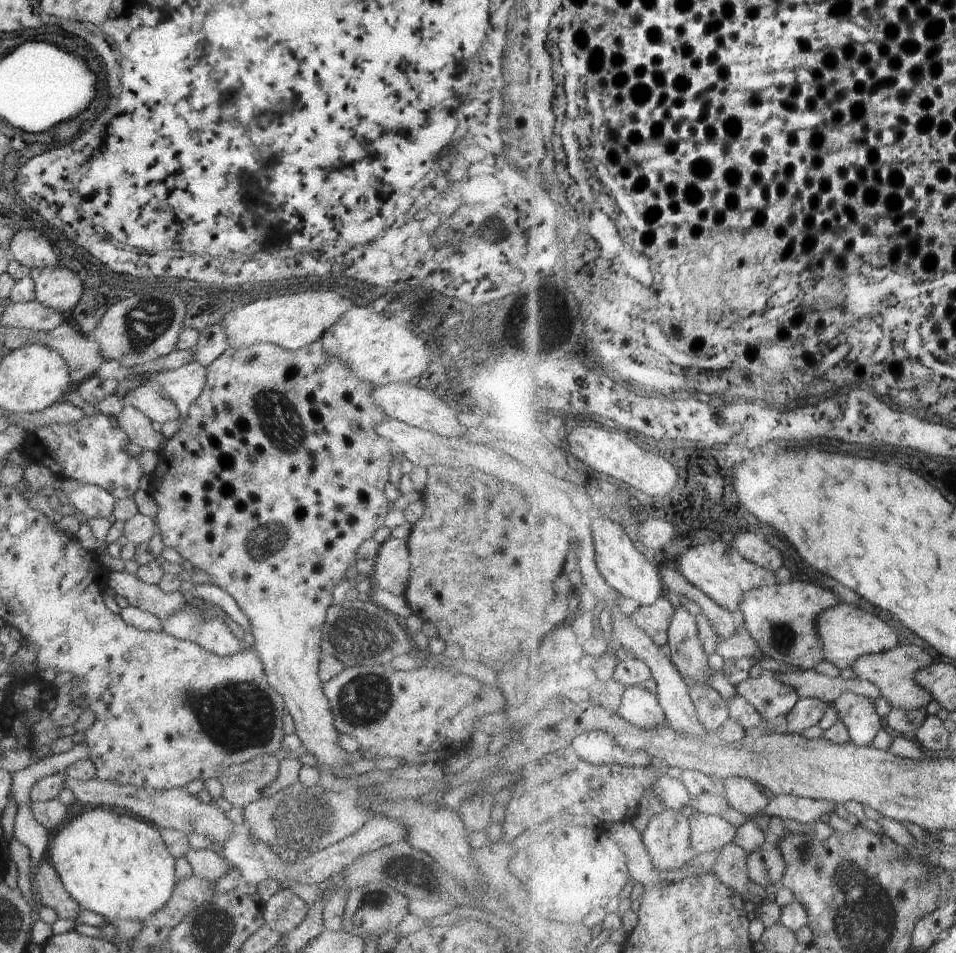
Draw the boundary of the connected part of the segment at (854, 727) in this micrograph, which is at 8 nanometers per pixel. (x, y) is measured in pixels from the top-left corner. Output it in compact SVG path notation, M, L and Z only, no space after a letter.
M846 692L833 704L839 718L848 725L852 740L861 746L872 746L884 728L874 701L856 692Z

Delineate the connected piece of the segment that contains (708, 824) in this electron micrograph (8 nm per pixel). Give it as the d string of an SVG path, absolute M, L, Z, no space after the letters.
M694 813L689 819L693 844L701 853L722 850L736 842L739 828L724 817Z

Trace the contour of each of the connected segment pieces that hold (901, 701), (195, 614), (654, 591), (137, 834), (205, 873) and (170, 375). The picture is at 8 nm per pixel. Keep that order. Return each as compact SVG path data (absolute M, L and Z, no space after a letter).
M914 644L912 646L900 645L893 651L862 656L862 660L854 664L853 670L858 679L868 680L879 686L883 696L892 707L916 710L926 708L935 699L933 692L918 684L917 681L918 672L934 664L933 662L932 654L926 652L924 648L914 646Z
M186 606L166 620L161 620L161 625L166 634L198 644L218 656L234 656L246 648L243 640L236 638L220 618L206 620L194 606Z
M596 516L596 518L598 520L593 522L593 529L597 562L605 579L623 598L632 598L641 606L656 604L665 594L666 588L664 580L662 580L662 573L654 559L638 550L636 543L632 542L632 538L628 536L628 532L624 530L623 526L612 520L606 520L602 516Z
M95 807L80 816L77 816L67 826L64 826L59 832L55 832L56 836L53 837L51 846L48 846L47 855L50 864L54 866L58 878L62 880L62 886L66 889L66 892L81 906L82 909L90 910L95 914L100 914L107 921L116 920L144 920L150 914L160 910L164 906L176 886L178 881L176 878L176 859L168 852L166 844L160 835L160 829L153 825L151 822L141 820L140 818L134 818L126 814L118 814L114 810L109 810L107 807Z
M192 848L185 857L192 867L193 874L202 878L202 880L218 881L224 874L228 874L231 869L231 863L214 850L207 848Z
M192 361L176 370L162 370L158 374L152 372L148 382L154 382L154 387L162 388L162 394L172 399L181 416L185 417L206 384L206 367Z

